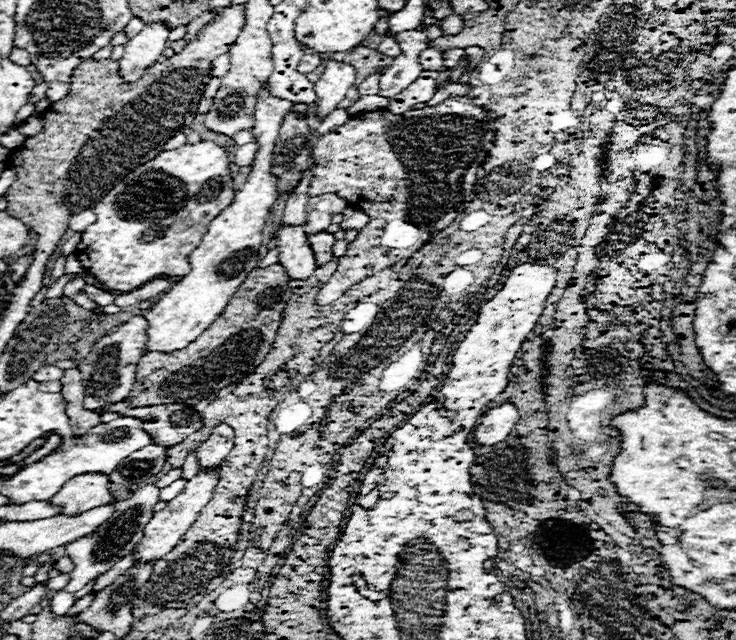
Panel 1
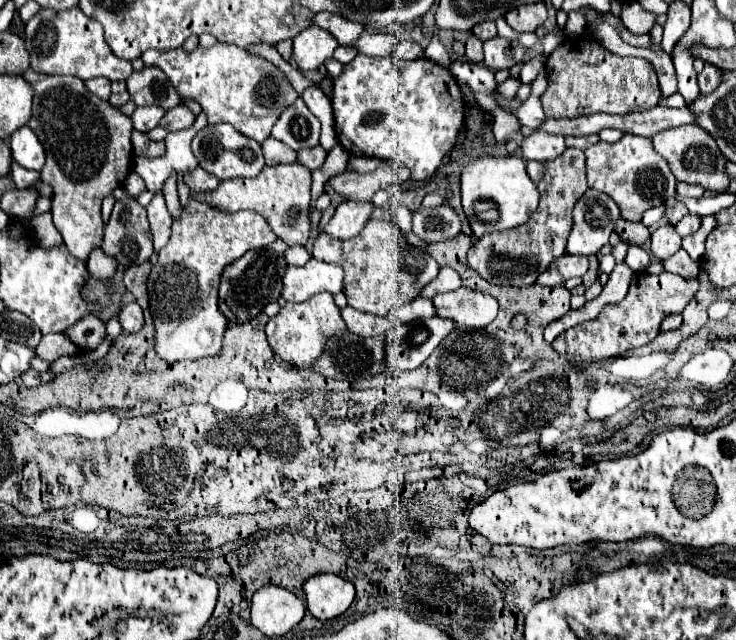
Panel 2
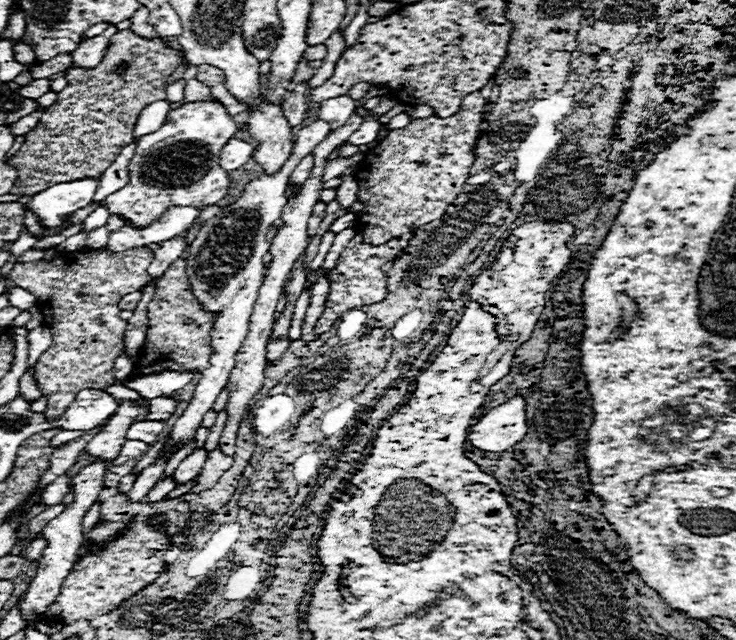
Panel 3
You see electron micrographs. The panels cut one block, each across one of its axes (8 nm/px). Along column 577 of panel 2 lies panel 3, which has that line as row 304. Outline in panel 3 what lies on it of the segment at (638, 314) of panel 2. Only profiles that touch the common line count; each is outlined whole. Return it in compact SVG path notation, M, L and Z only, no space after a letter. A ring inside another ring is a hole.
M358 232L348 242L344 252L340 254L336 270L330 274L330 294L326 300L326 308L314 326L314 334L328 332L334 326L334 322L342 316L342 312L346 312L350 308L384 300L388 290L386 290L386 278L384 278L382 268L384 268L384 264L392 262L398 252L400 252L400 240L390 240L384 246L368 246L362 242L362 234Z

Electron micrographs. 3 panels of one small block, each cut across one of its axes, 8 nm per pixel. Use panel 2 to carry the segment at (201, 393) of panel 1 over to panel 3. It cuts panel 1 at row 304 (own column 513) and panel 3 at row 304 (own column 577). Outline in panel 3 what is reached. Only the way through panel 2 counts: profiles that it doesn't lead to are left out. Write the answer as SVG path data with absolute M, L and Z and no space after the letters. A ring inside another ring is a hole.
M178 258L156 282L156 294L148 304L146 344L130 378L160 374L164 370L206 370L210 360L210 330L214 322L216 314L206 312L190 290L190 282L186 276L186 260Z

